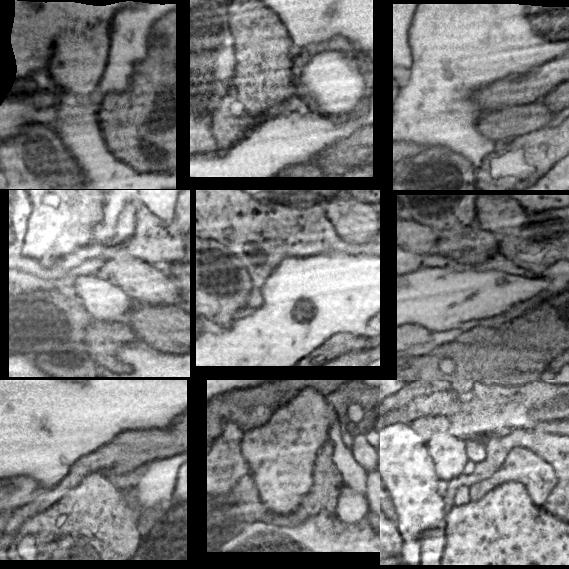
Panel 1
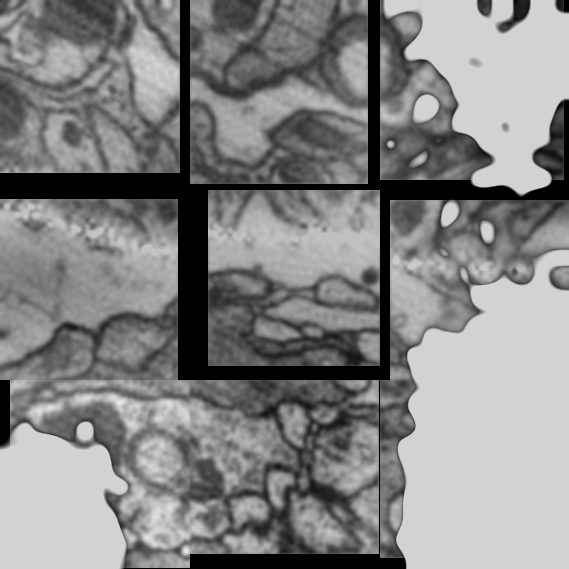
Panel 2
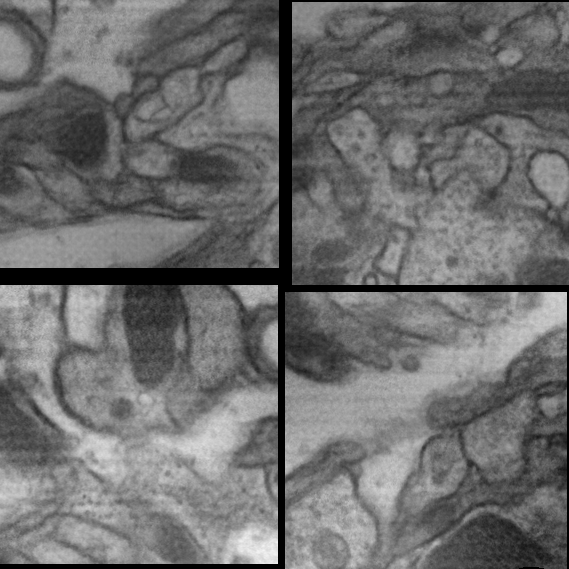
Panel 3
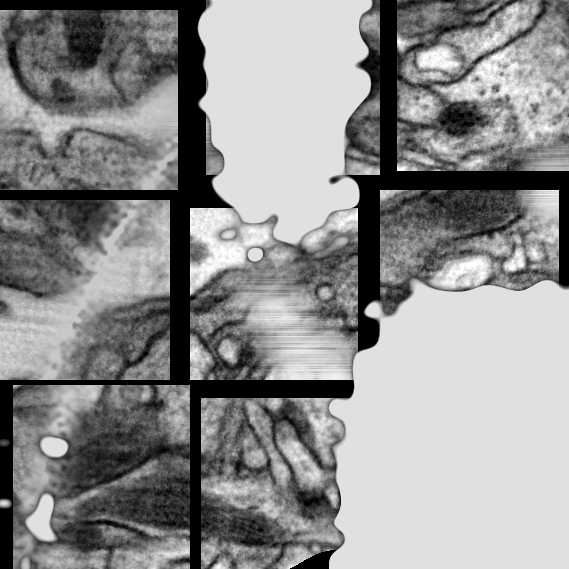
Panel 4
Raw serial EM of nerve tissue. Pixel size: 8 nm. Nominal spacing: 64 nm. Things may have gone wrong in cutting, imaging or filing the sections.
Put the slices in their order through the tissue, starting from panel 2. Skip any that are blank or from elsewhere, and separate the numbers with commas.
2, 3, 1, 4

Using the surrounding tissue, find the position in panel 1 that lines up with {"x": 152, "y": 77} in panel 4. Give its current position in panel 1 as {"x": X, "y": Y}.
{"x": 243, "y": 121}

